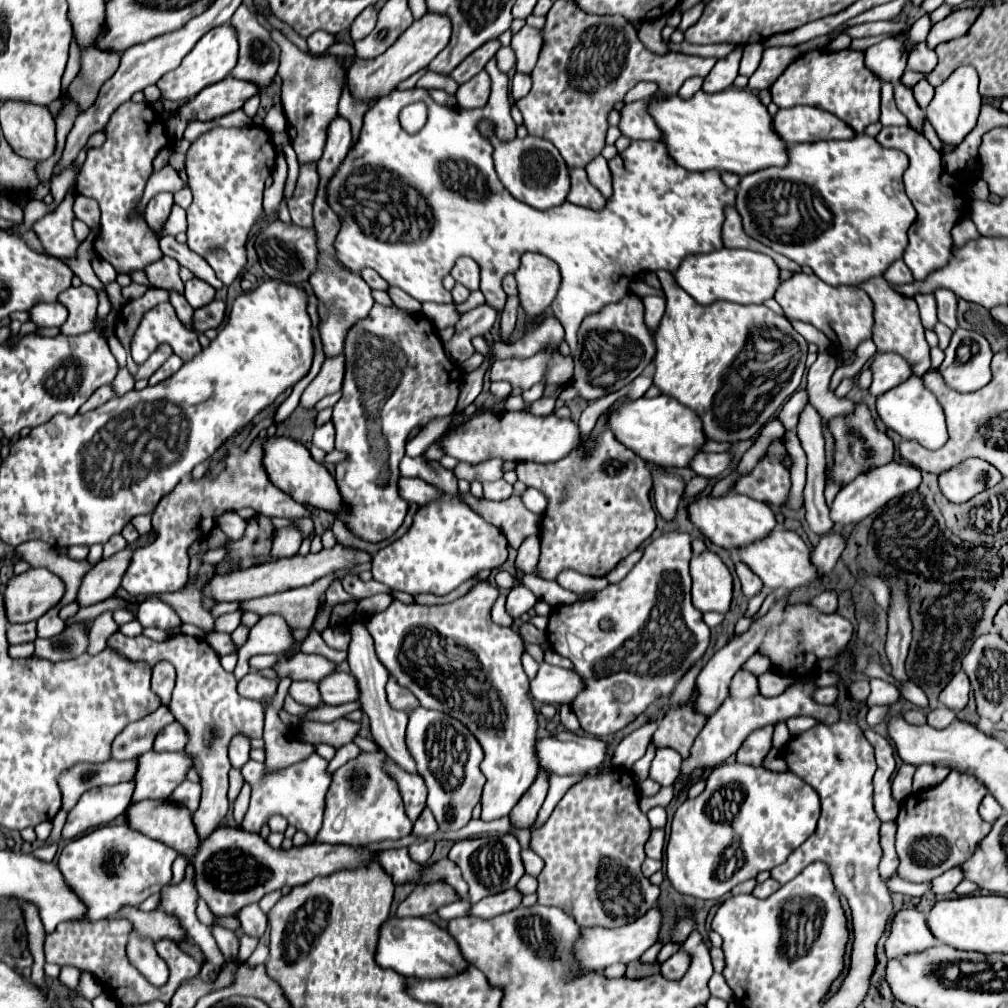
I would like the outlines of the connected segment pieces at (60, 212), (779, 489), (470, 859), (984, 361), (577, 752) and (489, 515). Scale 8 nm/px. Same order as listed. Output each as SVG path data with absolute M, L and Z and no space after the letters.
M74 185L68 191L66 199L48 215L44 215L36 225L34 231L38 233L40 241L44 243L46 251L58 259L64 257L74 257L80 241L74 235L72 221L74 221L74 211L72 211L72 201L74 201Z
M784 437L774 439L766 453L758 459L756 467L748 473L736 479L732 493L748 495L756 501L762 501L766 505L776 505L786 501L790 491L790 475L784 467L786 459L786 441Z
M484 835L476 839L464 839L456 841L448 855L464 875L464 881L468 883L468 899L470 903L480 901L486 895L494 895L506 889L512 889L520 877L524 875L524 865L520 859L520 845L516 837L512 835Z
M956 329L944 353L946 359L940 365L940 373L948 387L968 393L982 389L992 379L990 361L994 353L980 333Z
M560 731L536 741L536 759L542 771L554 775L580 775L606 759L606 743L596 737Z
M470 493L462 497L464 501L468 501L468 505L472 505L476 513L480 513L486 521L500 529L508 539L508 545L514 549L520 547L522 539L533 534L538 535L540 532L542 517L528 511L521 496L512 495L510 499L500 503L486 499L478 501Z

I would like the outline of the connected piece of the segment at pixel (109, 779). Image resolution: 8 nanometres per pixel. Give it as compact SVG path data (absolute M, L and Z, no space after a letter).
M106 761L106 763L78 763L72 769L64 771L58 779L64 797L64 811L70 811L82 793L100 785L116 785L120 781L132 781L136 773L136 761Z

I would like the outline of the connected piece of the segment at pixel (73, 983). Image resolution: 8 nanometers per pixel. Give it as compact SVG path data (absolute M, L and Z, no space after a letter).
M62 966L61 972L58 977L59 981L66 986L77 989L79 986L79 980L81 977L81 972L72 966Z

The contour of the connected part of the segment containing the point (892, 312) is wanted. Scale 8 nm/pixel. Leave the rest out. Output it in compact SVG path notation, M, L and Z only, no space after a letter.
M872 277L872 281L864 281L864 285L858 285L858 287L866 291L874 303L872 341L876 343L878 351L894 351L902 355L910 363L912 373L922 377L930 369L930 347L924 339L924 327L920 323L916 301L910 297L898 295L884 277Z

